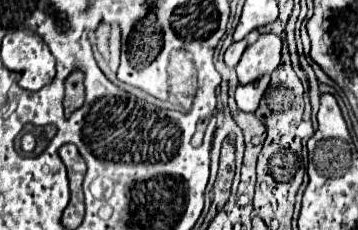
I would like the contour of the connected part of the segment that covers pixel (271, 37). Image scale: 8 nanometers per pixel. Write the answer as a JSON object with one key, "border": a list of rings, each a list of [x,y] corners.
{"border":[[[260,34],[260,38],[244,50],[236,66],[240,84],[248,84],[264,74],[272,74],[280,64],[280,50],[282,40],[276,34]]]}

